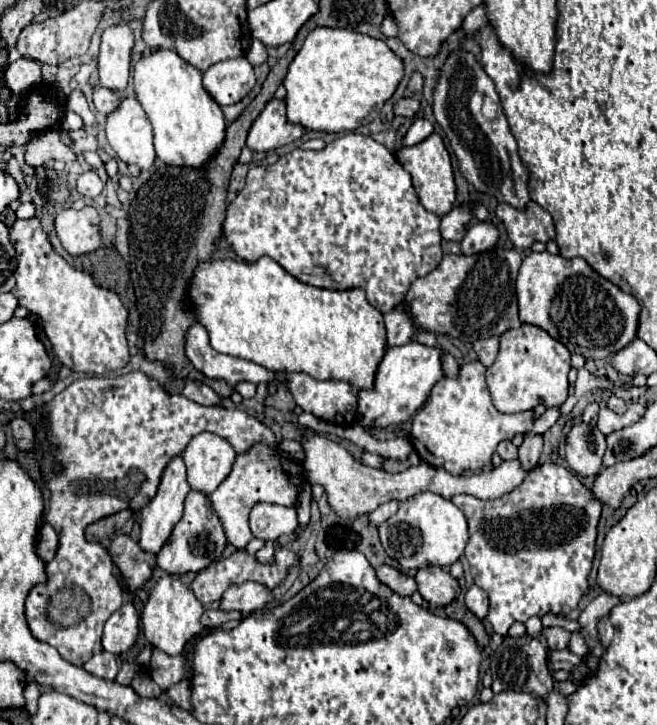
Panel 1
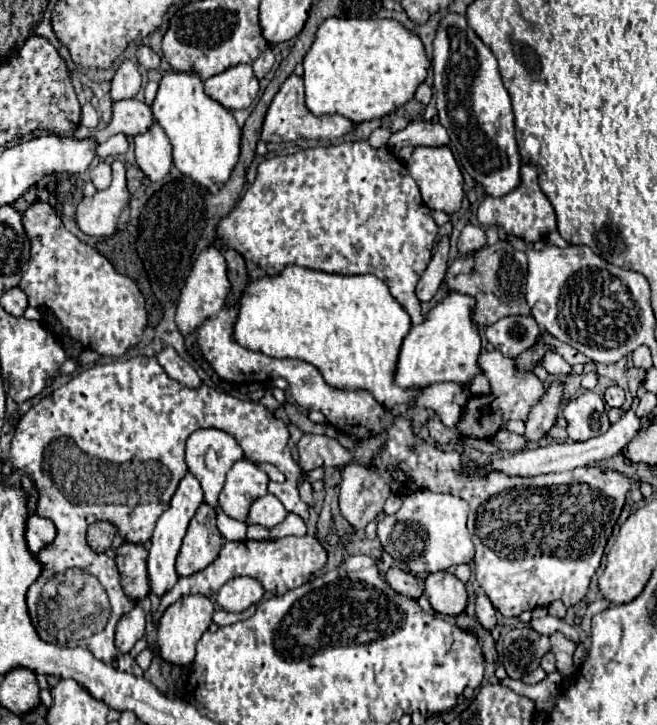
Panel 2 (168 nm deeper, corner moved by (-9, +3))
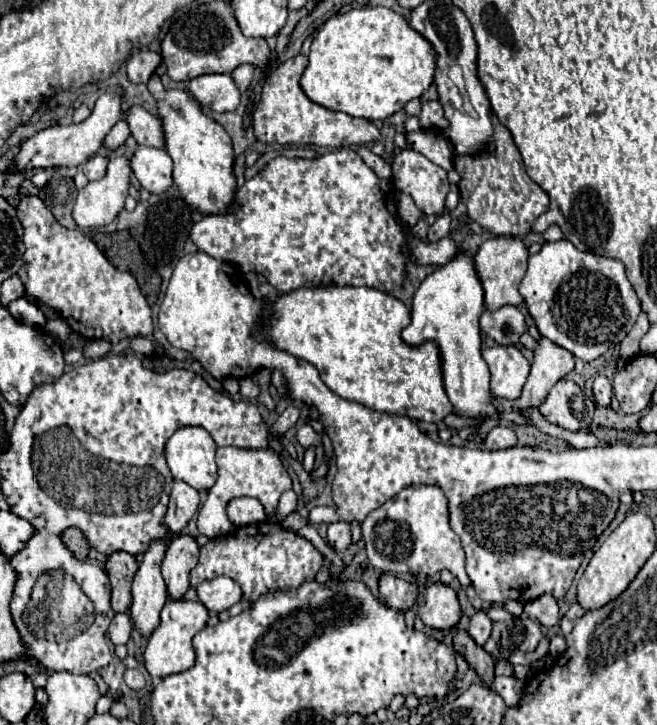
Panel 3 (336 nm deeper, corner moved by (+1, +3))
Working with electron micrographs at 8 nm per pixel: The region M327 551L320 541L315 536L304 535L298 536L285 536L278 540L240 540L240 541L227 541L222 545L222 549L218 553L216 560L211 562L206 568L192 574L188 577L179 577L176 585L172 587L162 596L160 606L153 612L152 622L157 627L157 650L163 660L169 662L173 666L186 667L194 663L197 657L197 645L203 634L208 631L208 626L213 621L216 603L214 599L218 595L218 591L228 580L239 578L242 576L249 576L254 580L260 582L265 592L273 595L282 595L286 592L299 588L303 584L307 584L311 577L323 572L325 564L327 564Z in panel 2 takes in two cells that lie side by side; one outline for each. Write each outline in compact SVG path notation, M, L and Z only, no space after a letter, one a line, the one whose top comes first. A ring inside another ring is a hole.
M304 535L285 536L278 540L240 540L227 541L222 545L216 560L206 568L188 577L179 577L176 585L162 596L160 606L153 612L152 622L159 625L160 618L170 605L175 604L184 595L202 594L210 599L215 599L218 591L228 580L249 576L260 582L265 592L273 595L282 595L286 592L307 584L311 577L323 572L327 564L327 551L315 536Z
M202 594L184 595L170 605L157 626L157 650L160 657L173 666L186 667L194 663L198 641L208 631L216 607L213 599Z

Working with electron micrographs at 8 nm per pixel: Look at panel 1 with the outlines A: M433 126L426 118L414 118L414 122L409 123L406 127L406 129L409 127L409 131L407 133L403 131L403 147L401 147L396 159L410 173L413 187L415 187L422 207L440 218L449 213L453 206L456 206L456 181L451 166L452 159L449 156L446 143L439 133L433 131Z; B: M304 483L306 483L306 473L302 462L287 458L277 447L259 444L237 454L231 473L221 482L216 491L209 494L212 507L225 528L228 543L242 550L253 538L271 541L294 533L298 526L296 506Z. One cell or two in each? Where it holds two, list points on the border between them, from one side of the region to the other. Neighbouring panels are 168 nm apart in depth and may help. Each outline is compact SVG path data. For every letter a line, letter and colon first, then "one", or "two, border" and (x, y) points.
A: two, border (434, 132), (415, 144), (403, 146)
B: two, border (295, 507), (258, 502), (249, 511), (247, 519), (248, 527), (253, 537)

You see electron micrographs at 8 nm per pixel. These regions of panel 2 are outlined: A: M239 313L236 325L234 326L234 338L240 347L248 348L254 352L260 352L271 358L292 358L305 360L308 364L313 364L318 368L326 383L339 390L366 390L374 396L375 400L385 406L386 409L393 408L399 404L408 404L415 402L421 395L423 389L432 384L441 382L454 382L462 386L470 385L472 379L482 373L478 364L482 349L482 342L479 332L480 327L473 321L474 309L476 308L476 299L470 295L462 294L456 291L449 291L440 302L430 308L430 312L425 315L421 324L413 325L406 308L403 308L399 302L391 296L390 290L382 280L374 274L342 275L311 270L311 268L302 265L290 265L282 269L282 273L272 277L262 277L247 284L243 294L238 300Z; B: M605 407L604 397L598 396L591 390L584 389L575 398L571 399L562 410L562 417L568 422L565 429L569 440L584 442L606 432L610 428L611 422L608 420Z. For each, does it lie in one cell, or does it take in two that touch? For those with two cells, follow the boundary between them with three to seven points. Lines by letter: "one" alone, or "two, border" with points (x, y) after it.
A: two, border (412, 324), (404, 336), (398, 352), (394, 380), (401, 387), (418, 386), (422, 389)
B: one

